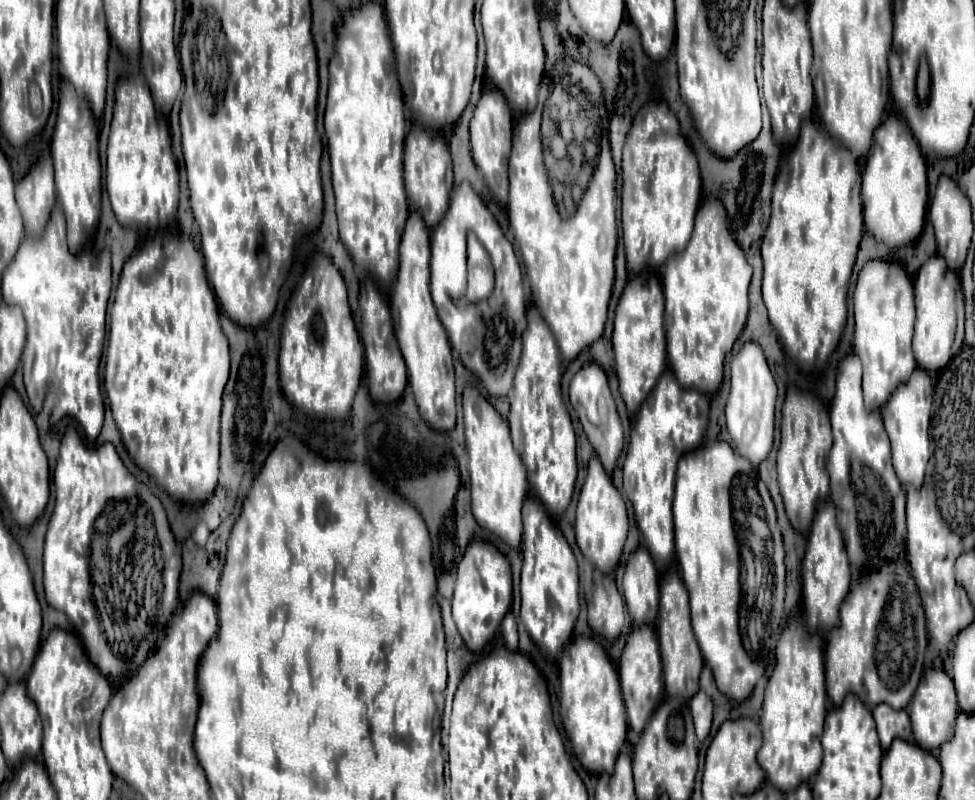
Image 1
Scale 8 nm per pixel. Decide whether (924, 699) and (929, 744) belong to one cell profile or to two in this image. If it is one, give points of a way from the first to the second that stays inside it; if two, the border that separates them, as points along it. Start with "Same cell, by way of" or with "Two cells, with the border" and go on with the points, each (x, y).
Same cell, by way of (916, 701)

